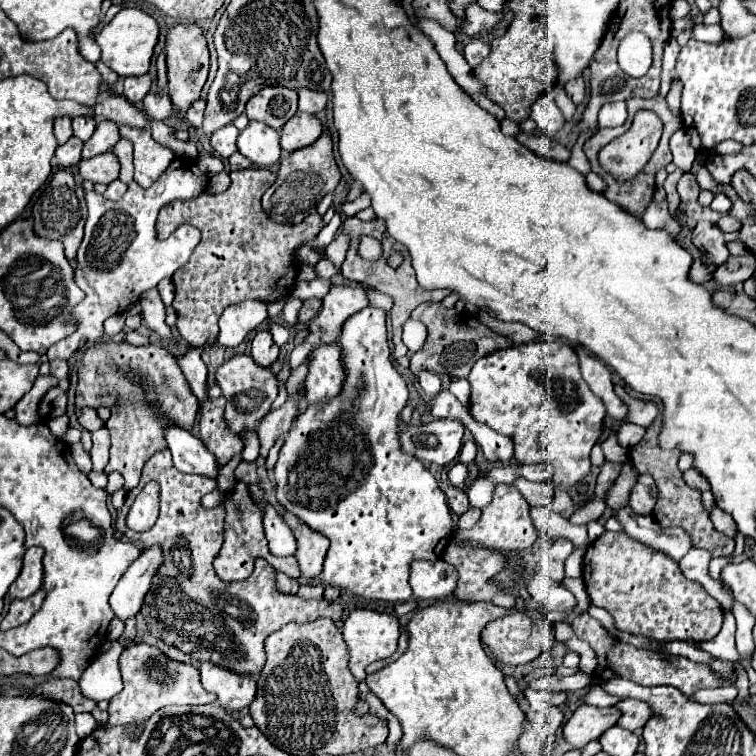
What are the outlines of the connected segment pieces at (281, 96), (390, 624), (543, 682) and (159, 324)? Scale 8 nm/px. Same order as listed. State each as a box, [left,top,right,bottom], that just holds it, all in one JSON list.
[[246,87,298,131],[342,609,400,681],[530,673,590,691],[140,289,172,341]]

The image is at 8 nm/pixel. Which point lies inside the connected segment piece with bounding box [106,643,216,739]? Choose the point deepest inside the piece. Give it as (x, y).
(151, 681)

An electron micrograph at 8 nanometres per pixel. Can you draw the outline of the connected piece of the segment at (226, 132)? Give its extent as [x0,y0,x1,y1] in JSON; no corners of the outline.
[212,125,238,159]

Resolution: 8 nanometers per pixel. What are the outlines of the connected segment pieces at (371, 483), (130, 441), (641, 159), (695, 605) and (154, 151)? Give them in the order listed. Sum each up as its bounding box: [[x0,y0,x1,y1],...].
[[274,307,454,603],[76,343,198,491],[600,111,662,181],[584,531,722,641],[118,125,176,187]]

